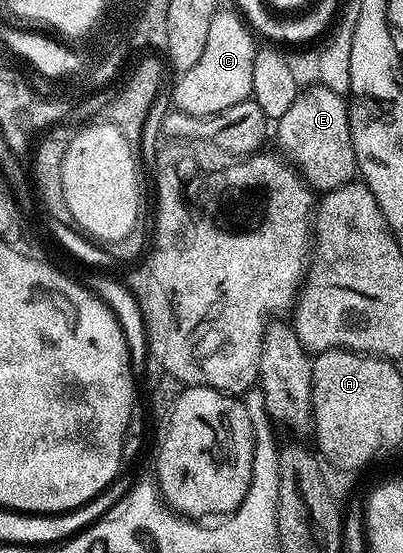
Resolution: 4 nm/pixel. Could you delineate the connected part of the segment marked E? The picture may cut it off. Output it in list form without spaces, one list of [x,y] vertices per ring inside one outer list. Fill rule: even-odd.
[[[319,85],[303,88],[294,105],[290,105],[275,124],[274,135],[280,138],[281,145],[292,154],[291,160],[317,192],[345,187],[357,178],[356,153],[345,96]]]

